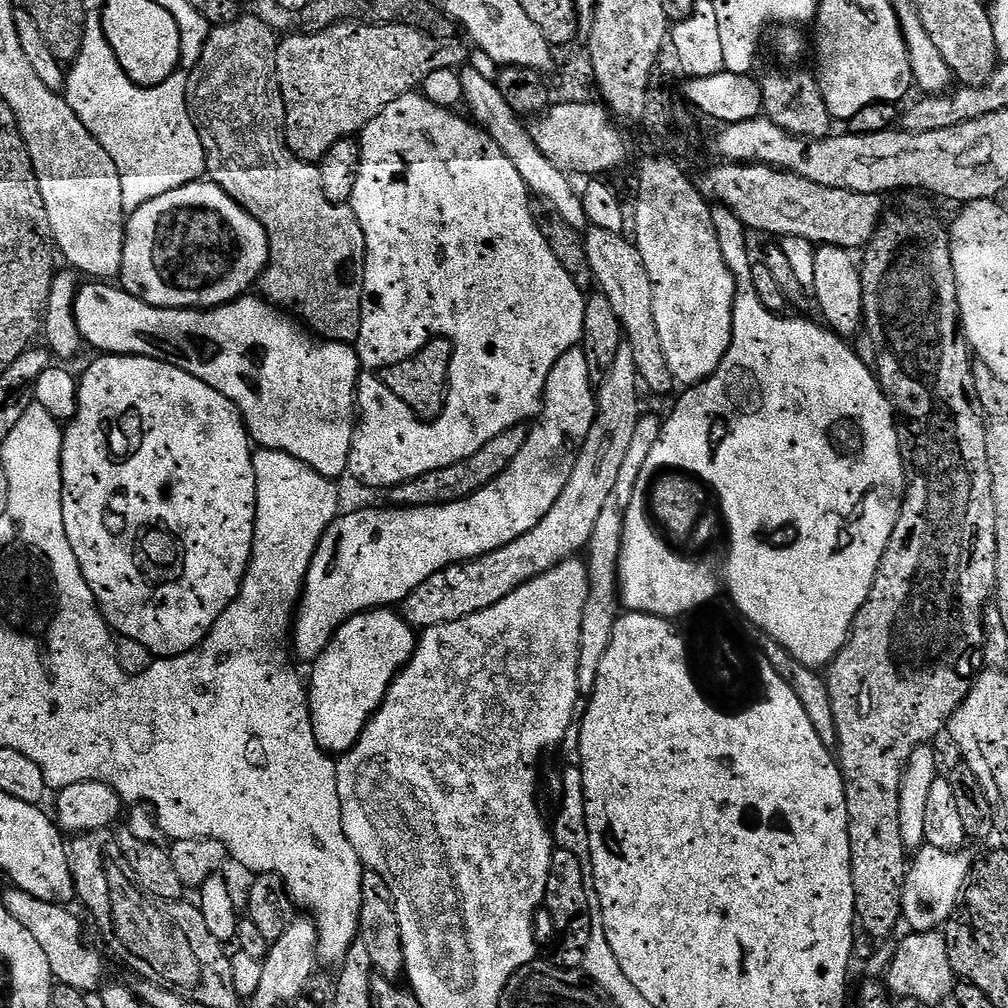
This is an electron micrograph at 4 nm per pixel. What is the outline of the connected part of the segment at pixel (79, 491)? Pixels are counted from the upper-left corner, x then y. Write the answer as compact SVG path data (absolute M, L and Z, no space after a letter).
M100 354L95 358L97 360L85 370L84 377L82 375L79 377L78 410L76 417L67 425L62 446L62 522L66 526L66 538L70 538L70 550L74 550L74 558L78 558L78 566L82 569L82 578L86 578L86 586L90 586L96 599L96 605L99 606L100 613L104 615L104 620L113 633L126 638L134 638L134 642L142 642L142 646L146 646L146 650L150 650L153 657L181 656L190 650L199 648L200 643L208 637L208 631L214 626L214 622L218 622L218 618L234 602L234 598L238 598L240 593L240 587L252 557L254 526L256 525L256 475L252 461L254 445L249 437L248 428L244 424L244 416L234 406L234 402L230 402L230 398L226 398L226 394L218 394L218 390L214 390L214 386L206 386L206 382L194 378L194 374L190 374L186 370L178 370L178 366L167 364L165 360L155 360L149 356Z

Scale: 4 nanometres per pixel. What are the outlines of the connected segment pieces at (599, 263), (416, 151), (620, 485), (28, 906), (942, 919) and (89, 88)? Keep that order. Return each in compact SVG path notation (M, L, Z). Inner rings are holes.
M589 227L583 233L586 258L590 258L592 275L599 291L610 298L610 306L614 306L614 314L618 314L626 343L634 350L636 371L643 387L664 396L674 388L674 381L668 369L666 354L662 354L658 325L654 323L654 290L650 286L650 274L646 274L646 262L642 262L642 254L636 249L635 243L626 237L610 230Z
M419 91L407 92L402 94L402 98L394 98L394 102L390 102L390 106L386 106L386 110L382 110L382 114L378 114L378 118L364 127L364 131L359 133L358 139L360 141L360 169L358 170L358 182L354 182L354 194L350 201L350 207L354 210L354 214L358 218L358 226L362 226L362 234L366 238L366 258L364 259L364 297L362 298L362 330L358 334L355 342L356 355L360 357L361 365L365 369L372 368L372 370L379 370L382 367L394 366L395 363L402 362L403 360L411 358L412 355L418 354L428 342L435 336L444 336L449 339L455 348L454 366L449 370L449 380L446 389L446 401L448 405L444 408L444 413L437 418L433 424L423 424L421 417L417 413L412 412L405 402L399 401L397 395L392 394L379 381L376 374L364 374L360 377L358 385L358 423L356 426L356 433L352 435L352 449L350 450L350 462L348 463L348 472L356 480L361 480L364 484L369 484L372 488L385 488L391 490L398 484L404 484L408 480L418 478L422 474L430 474L430 470L442 470L446 466L454 466L458 462L468 460L474 454L478 454L478 450L482 450L482 446L486 446L486 442L490 442L494 438L498 438L498 434L502 434L523 425L525 422L532 422L540 415L541 407L544 403L544 391L546 390L546 382L550 378L550 370L554 370L554 362L558 362L558 358L562 358L562 354L566 354L566 350L577 347L581 343L584 335L584 327L582 326L582 318L584 317L584 302L586 299L585 293L576 285L574 278L570 278L570 274L566 274L566 270L562 270L562 262L558 262L558 258L554 254L554 250L550 250L549 244L546 243L546 238L542 238L542 230L540 225L534 222L534 214L532 209L534 207L533 197L530 195L526 182L522 182L522 174L518 174L518 170L514 170L514 162L510 162L510 158L506 158L506 154L502 154L502 150L498 146L498 142L494 142L488 133L484 131L483 127L477 126L471 119L463 120L462 117L456 116L455 111L447 108L439 108L434 106L434 102L430 102Z
M641 415L638 426L634 429L634 442L630 442L630 450L626 453L626 463L618 474L614 494L606 498L606 506L602 506L602 515L594 526L594 534L590 534L586 549L590 594L586 598L586 610L582 610L582 634L578 654L578 686L580 695L584 698L591 698L594 686L598 686L598 666L602 666L602 658L610 646L612 631L622 612L620 551L624 537L624 519L626 512L630 510L630 498L634 498L634 486L638 486L638 474L642 474L642 466L646 466L646 458L650 458L650 450L654 450L654 442L658 442L660 437L661 423L661 417Z
M8 886L4 892L2 907L8 911L10 918L15 918L20 925L26 926L34 942L42 946L42 954L46 954L46 962L50 962L50 970L59 983L74 986L74 990L85 994L95 993L105 983L103 962L84 945L80 920L74 913L67 912L69 909L65 905L42 902L26 894L21 888Z
M927 846L919 849L911 857L909 866L908 866L908 873L906 874L906 878L904 879L904 889L902 890L902 898L900 899L900 907L902 909L902 920L903 923L906 925L909 924L909 929L912 932L934 932L940 929L943 929L945 925L947 925L948 921L952 919L953 916L957 915L958 912L958 905L961 903L965 887L968 883L968 877L974 867L974 860L971 860L970 857L967 856L967 851L961 850L958 852L943 852L942 850L938 850L937 848L929 848Z
M89 11L84 18L84 41L78 58L71 61L66 72L62 95L70 110L90 130L92 137L110 154L122 182L122 206L125 213L138 210L146 202L170 190L178 190L187 184L195 184L207 173L206 154L200 141L200 132L192 120L188 98L188 72L177 70L166 82L153 88L142 88L135 84L120 68L110 42L104 37L104 27L99 11Z

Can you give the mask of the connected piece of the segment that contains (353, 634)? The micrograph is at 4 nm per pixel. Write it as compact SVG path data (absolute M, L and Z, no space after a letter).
M374 608L350 618L334 634L326 650L311 665L312 684L307 685L308 709L312 711L312 725L316 741L322 751L329 754L349 752L363 734L364 727L380 709L386 698L388 687L400 669L411 660L416 652L417 633L399 611L392 608Z

